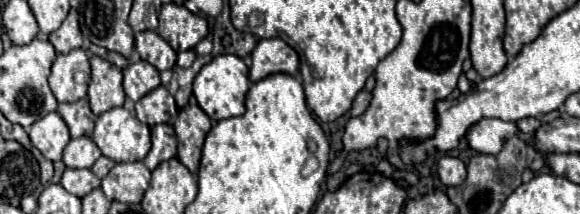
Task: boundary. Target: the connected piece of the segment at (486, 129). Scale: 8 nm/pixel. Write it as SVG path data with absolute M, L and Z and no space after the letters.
M480 119L466 131L466 139L474 151L496 155L502 149L504 141L514 137L516 133L518 133L518 127L514 121Z

